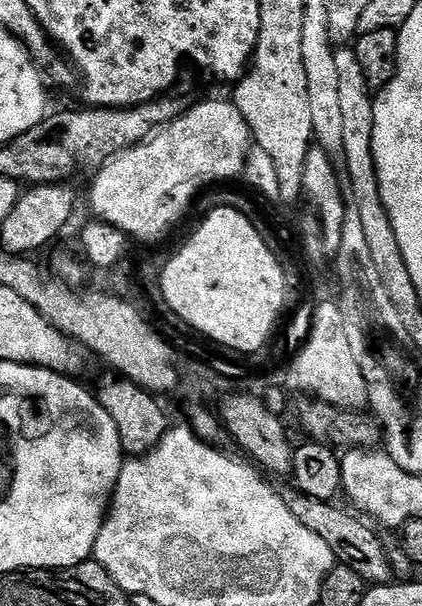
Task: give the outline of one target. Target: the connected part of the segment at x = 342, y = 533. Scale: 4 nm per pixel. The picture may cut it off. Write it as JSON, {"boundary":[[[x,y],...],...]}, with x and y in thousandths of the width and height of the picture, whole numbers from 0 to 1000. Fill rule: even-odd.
{"boundary":[[[682,799],[661,805],[664,822],[711,863],[723,865],[735,876],[756,883],[782,903],[803,931],[836,937],[872,965],[922,964],[934,952],[929,931],[922,929],[919,911],[898,886],[858,860],[846,848],[829,848],[789,828],[749,825],[723,817],[701,802]]]}

